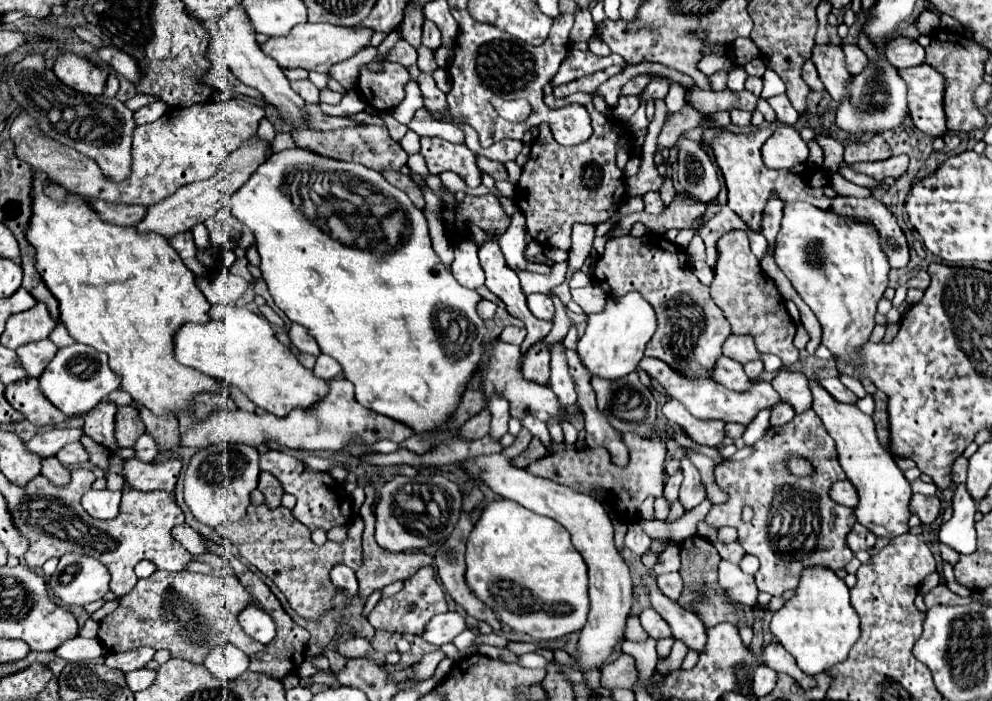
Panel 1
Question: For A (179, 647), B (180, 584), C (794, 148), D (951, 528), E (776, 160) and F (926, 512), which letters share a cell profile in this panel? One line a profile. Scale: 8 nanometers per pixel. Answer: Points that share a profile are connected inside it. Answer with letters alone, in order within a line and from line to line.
A B
C E
D
F

